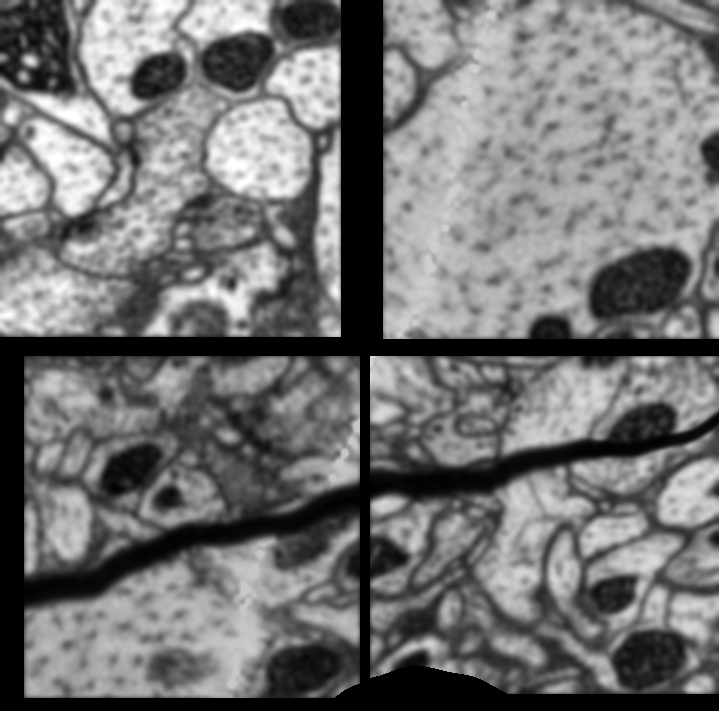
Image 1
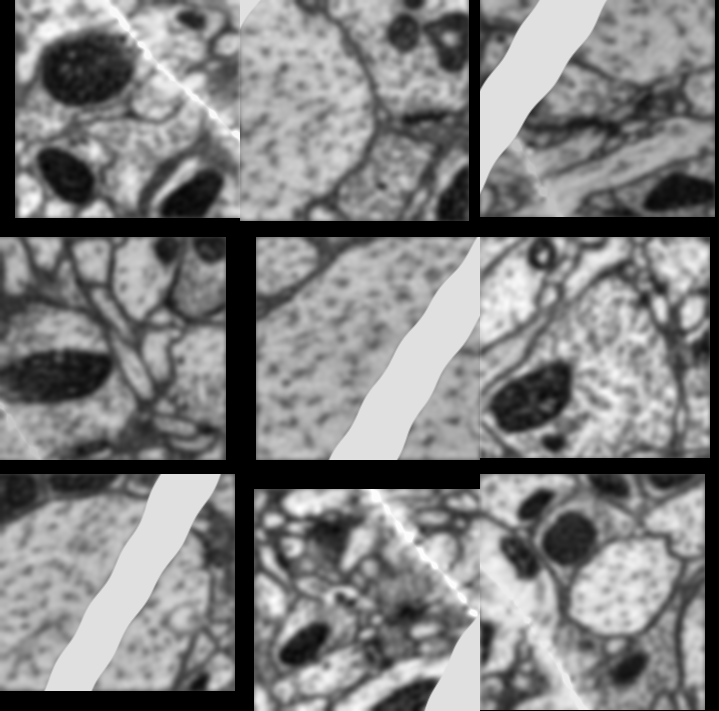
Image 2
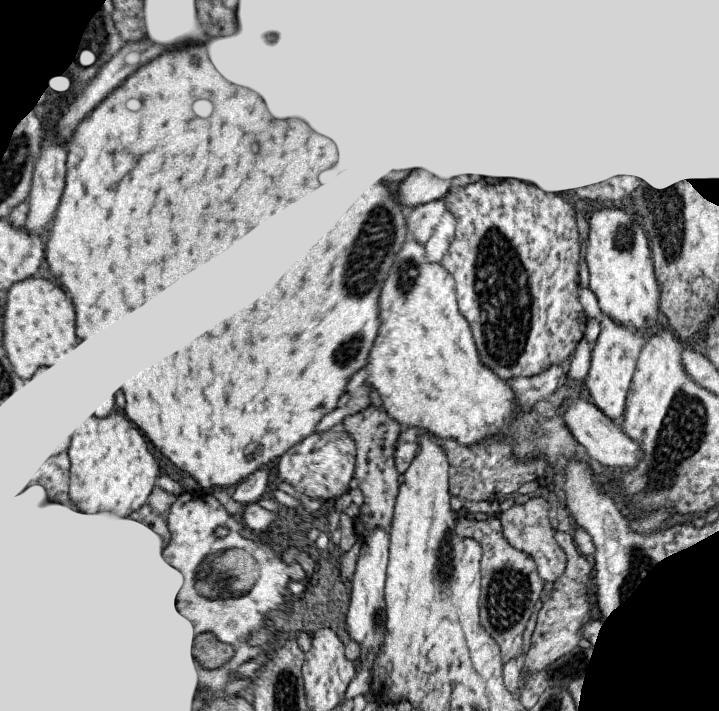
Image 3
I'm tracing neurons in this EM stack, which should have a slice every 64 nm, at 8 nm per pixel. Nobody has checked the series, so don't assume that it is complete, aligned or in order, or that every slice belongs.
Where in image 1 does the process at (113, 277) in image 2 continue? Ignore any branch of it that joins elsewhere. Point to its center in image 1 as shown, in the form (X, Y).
(706, 488)

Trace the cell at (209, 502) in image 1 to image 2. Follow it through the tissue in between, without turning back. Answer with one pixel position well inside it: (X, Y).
(344, 668)

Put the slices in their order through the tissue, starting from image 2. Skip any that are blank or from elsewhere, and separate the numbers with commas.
2, 3, 1

